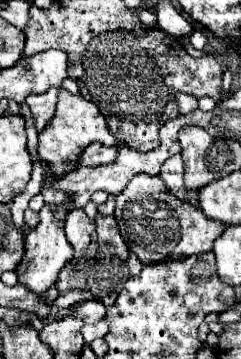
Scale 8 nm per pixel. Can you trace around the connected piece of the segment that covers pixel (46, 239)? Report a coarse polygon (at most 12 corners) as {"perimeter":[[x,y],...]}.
{"perimeter":[[70,209],[40,211],[26,233],[18,283],[50,289],[74,259],[62,219]]}

